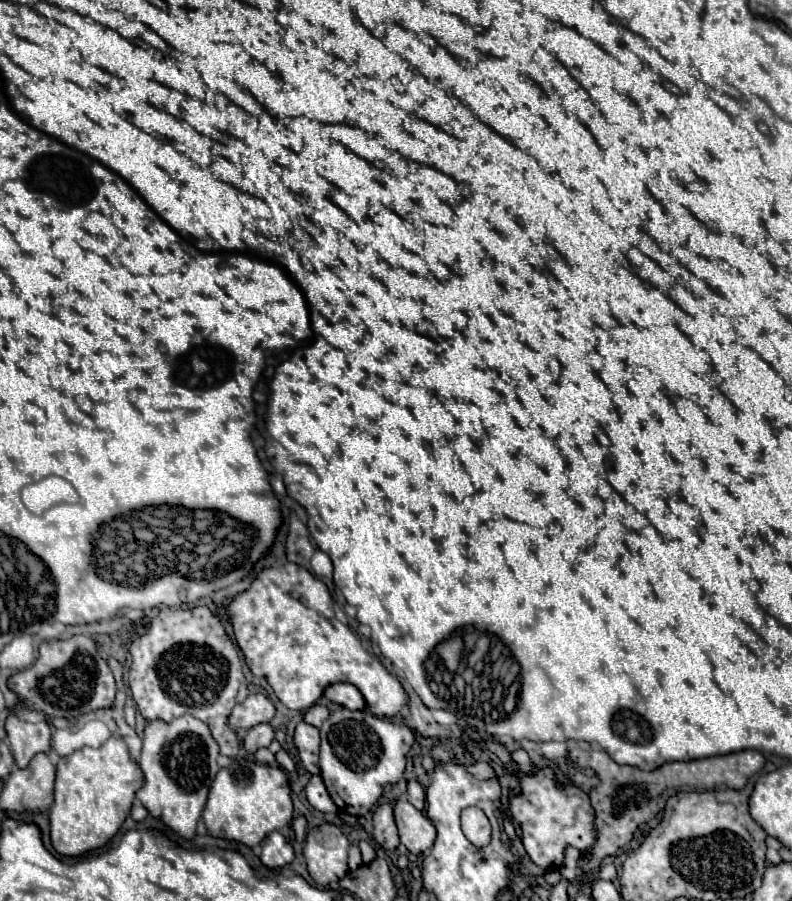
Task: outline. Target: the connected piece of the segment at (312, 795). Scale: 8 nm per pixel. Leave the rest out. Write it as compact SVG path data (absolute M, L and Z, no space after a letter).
M312 775L306 785L306 797L308 797L308 803L316 809L316 811L324 811L324 813L334 813L338 811L334 801L330 799L328 791L326 791L326 785L322 781L320 775Z

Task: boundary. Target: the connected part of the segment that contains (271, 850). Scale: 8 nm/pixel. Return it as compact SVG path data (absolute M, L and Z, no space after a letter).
M274 831L264 839L262 855L260 855L262 865L266 865L270 869L280 869L280 867L288 865L292 859L294 859L294 849L282 833Z

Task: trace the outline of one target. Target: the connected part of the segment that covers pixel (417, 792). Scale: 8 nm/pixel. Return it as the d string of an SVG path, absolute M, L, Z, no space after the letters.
M408 781L408 801L416 807L416 809L424 809L424 801L426 801L426 793L422 789L422 785L418 781Z

